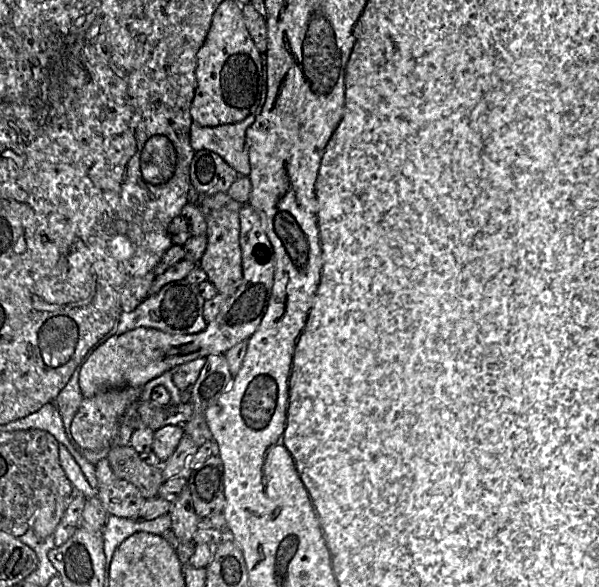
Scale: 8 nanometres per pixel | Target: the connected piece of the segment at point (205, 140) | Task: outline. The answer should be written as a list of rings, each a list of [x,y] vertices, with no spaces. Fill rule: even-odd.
[[[259,109],[238,123],[215,127],[200,126],[193,122],[190,128],[190,144],[195,152],[208,150],[218,154],[239,176],[250,174],[250,162],[245,133],[255,121]]]

